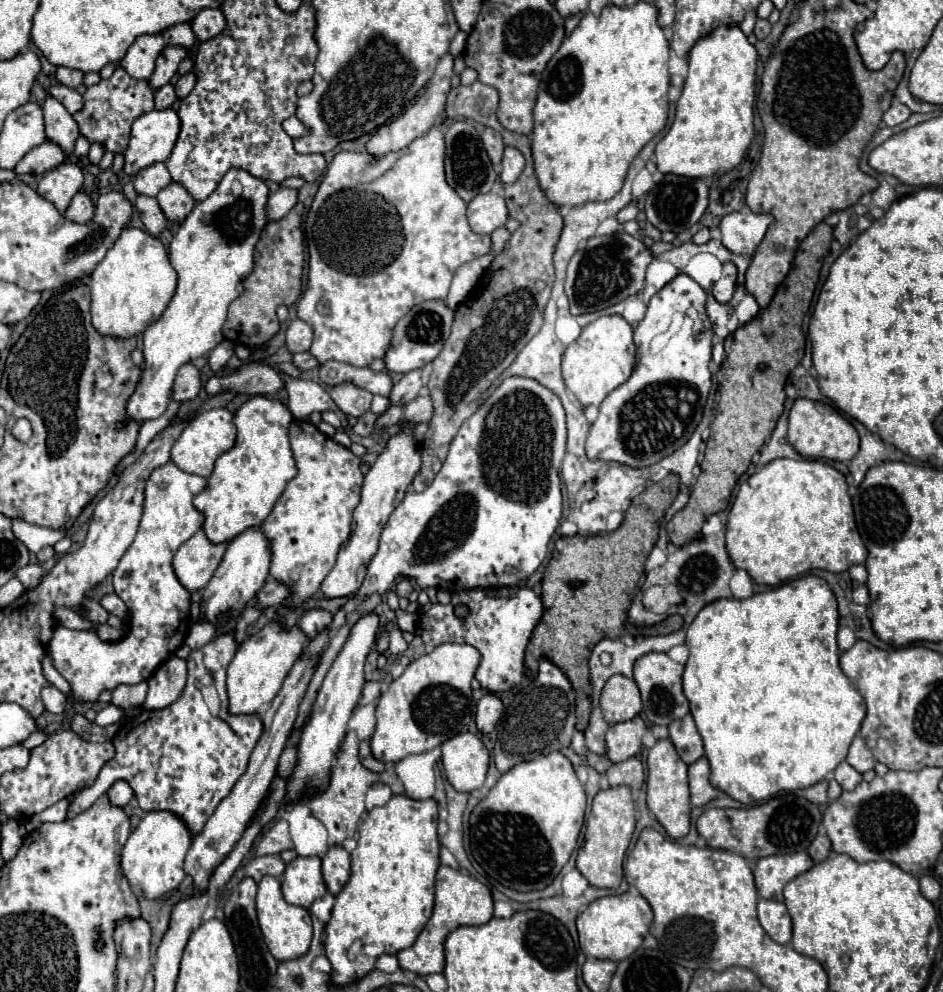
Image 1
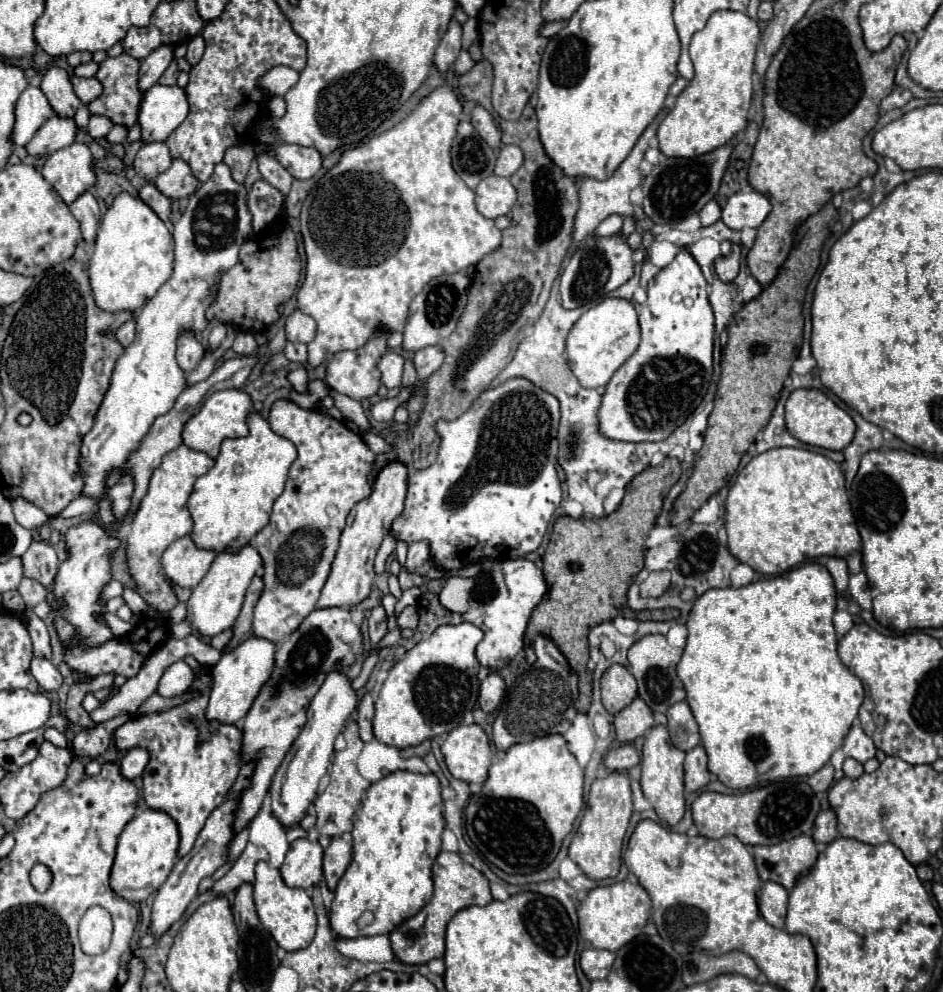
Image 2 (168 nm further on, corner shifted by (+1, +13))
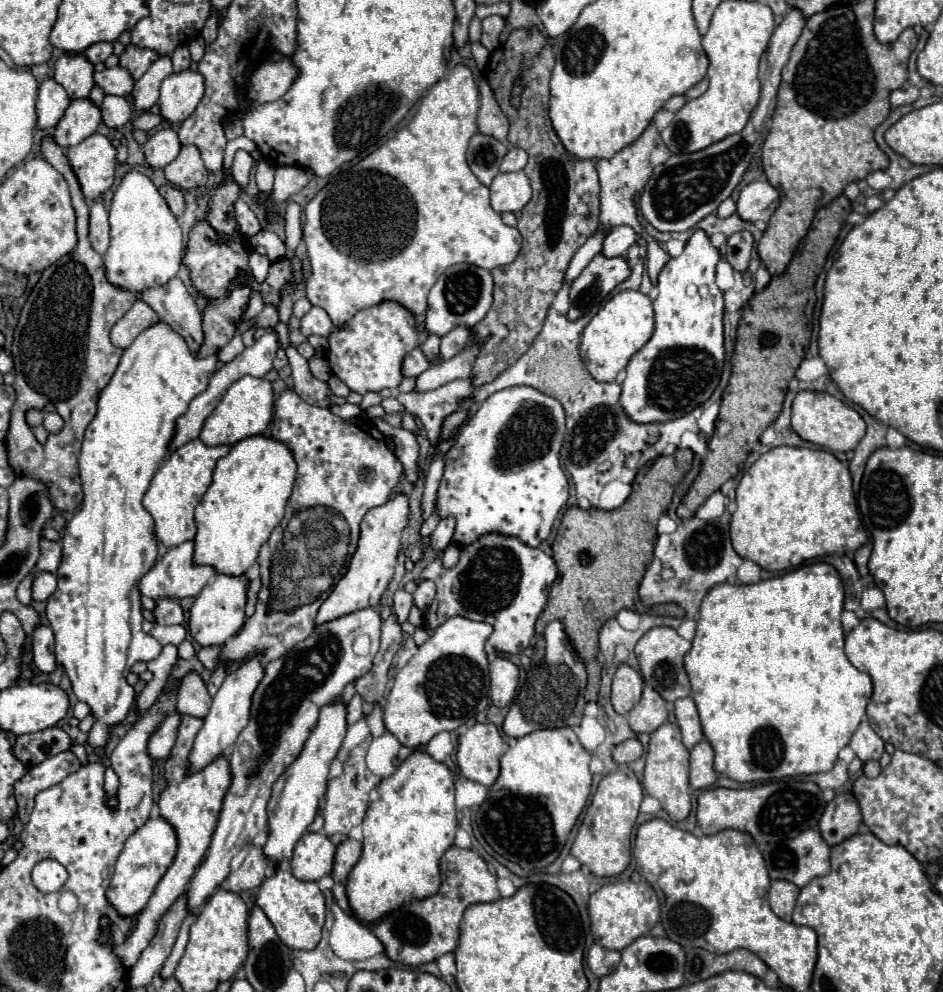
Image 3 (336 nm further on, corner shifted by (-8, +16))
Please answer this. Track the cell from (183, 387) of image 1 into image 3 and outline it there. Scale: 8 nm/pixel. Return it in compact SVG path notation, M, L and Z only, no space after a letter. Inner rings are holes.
M172 278L164 286L148 288L140 292L140 298L152 306L162 322L172 326L188 344L190 352L196 354L204 334L202 334L202 314L198 310L196 298L188 292L180 278Z

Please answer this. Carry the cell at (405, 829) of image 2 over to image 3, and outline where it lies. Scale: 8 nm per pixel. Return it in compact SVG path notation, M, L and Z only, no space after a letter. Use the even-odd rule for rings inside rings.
M414 750L414 754L402 762L396 774L382 780L378 784L378 794L380 798L368 806L364 816L364 850L346 884L352 912L364 922L374 922L384 914L400 908L404 902L410 902L412 898L426 898L436 894L440 888L440 858L452 846L458 828L452 770L422 750Z

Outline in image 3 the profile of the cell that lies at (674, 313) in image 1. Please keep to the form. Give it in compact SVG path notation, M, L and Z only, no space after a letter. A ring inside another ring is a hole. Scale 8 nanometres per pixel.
M696 230L686 242L684 252L678 258L672 258L662 272L658 274L658 298L654 300L656 312L656 330L654 336L640 348L626 366L626 380L622 384L620 404L630 420L634 422L666 422L684 416L702 402L706 402L714 388L720 382L724 366L724 338L722 338L722 316L724 316L724 298L720 288L714 282L716 264L720 260L718 248L712 246L706 232Z

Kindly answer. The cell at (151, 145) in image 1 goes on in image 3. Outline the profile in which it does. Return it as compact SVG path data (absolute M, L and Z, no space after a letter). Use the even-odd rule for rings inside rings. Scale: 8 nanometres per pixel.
M184 70L168 76L160 86L160 114L170 124L184 122L204 96L204 76L198 70Z

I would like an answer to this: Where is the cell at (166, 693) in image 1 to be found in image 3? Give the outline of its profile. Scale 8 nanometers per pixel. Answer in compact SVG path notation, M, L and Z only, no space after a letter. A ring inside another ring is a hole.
M188 672L182 678L182 686L178 692L178 710L194 718L206 718L210 704L212 704L212 698L202 678L196 672Z

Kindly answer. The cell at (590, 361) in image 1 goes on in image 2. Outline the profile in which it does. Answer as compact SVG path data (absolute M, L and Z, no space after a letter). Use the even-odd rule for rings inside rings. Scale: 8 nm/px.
M603 299L599 305L591 307L587 313L571 327L567 335L567 357L573 375L583 387L603 387L609 383L613 373L635 353L639 345L639 323L637 311L631 301L625 299Z

